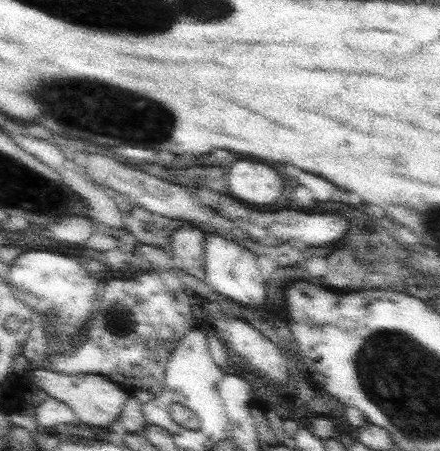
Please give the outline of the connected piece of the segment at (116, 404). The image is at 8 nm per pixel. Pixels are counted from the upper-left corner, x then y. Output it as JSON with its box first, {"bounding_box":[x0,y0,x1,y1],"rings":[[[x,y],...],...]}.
{"bounding_box":[30,369,132,427],"rings":[[[36,369],[30,381],[34,383],[34,387],[42,389],[48,397],[54,397],[66,403],[78,423],[86,423],[92,427],[106,427],[106,425],[118,423],[118,417],[120,417],[120,411],[124,409],[126,399],[132,397],[126,391],[122,391],[118,385],[110,383],[106,377],[94,377],[94,375],[70,377],[70,375],[62,375],[48,369]]]}

